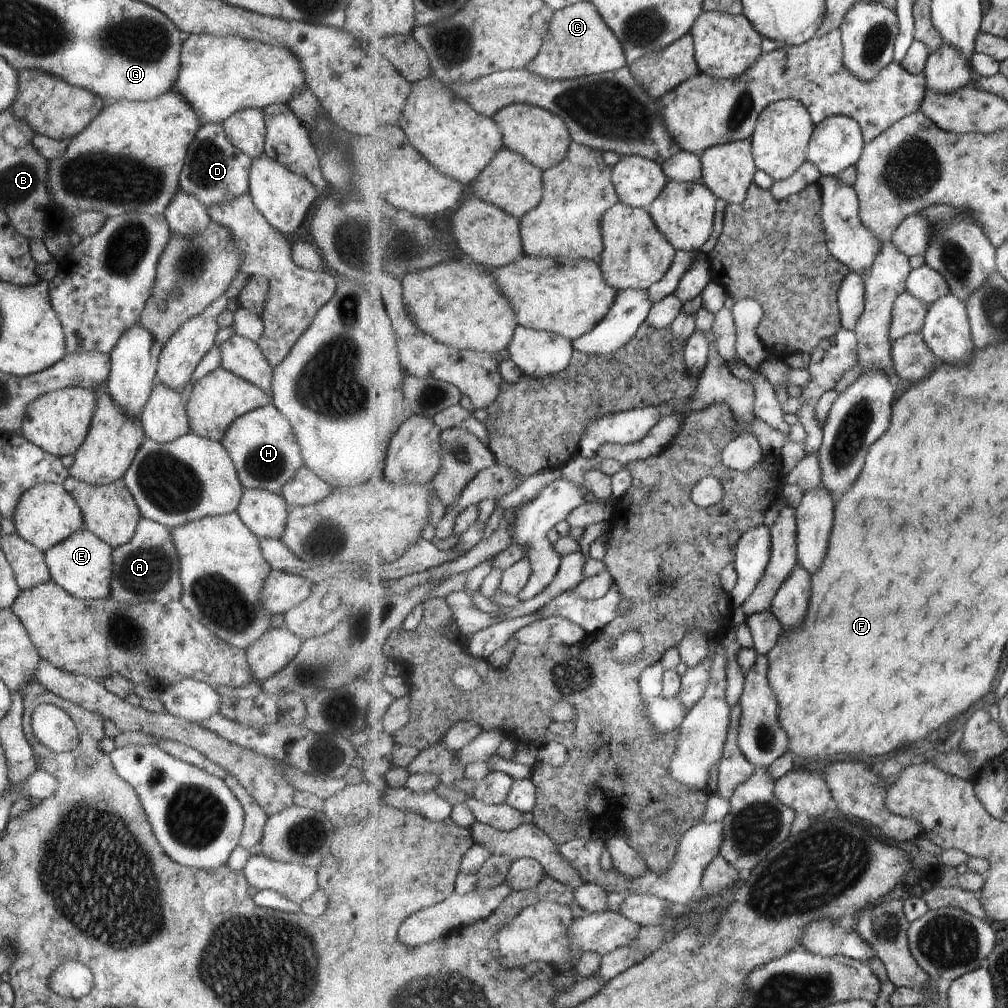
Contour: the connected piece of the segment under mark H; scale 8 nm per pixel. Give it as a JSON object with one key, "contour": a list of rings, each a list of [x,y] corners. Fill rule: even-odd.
{"contour":[[[272,404],[261,405],[231,421],[219,442],[229,455],[243,489],[263,489],[279,494],[283,483],[303,466],[299,445],[289,421]]]}

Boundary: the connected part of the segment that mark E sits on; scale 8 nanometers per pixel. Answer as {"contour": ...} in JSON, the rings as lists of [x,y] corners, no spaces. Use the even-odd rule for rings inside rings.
{"contour":[[[81,528],[42,553],[50,580],[69,596],[81,600],[109,597],[111,551],[112,548],[108,544]]]}

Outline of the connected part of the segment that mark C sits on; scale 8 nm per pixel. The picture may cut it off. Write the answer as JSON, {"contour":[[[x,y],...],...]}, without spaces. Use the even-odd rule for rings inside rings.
{"contour":[[[581,1],[557,11],[539,54],[526,69],[549,80],[569,80],[617,72],[628,66],[624,46],[591,1]]]}

